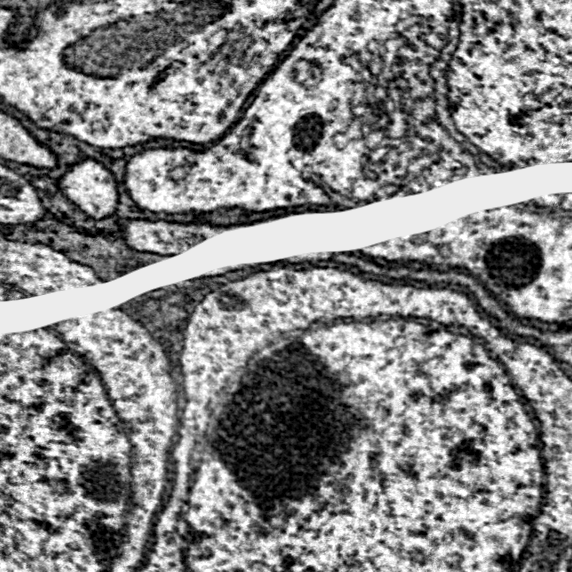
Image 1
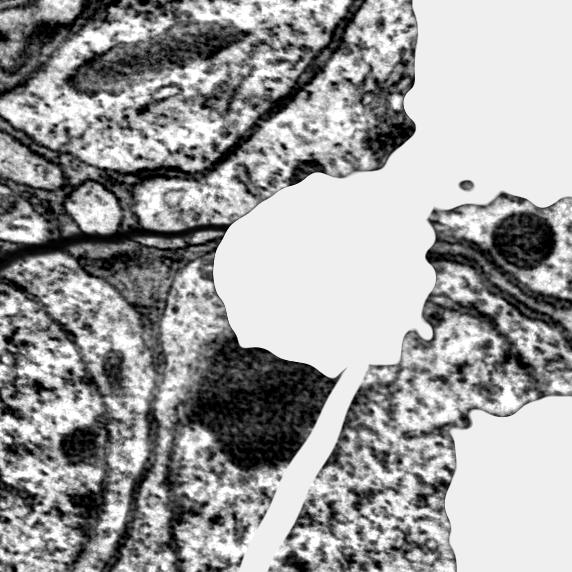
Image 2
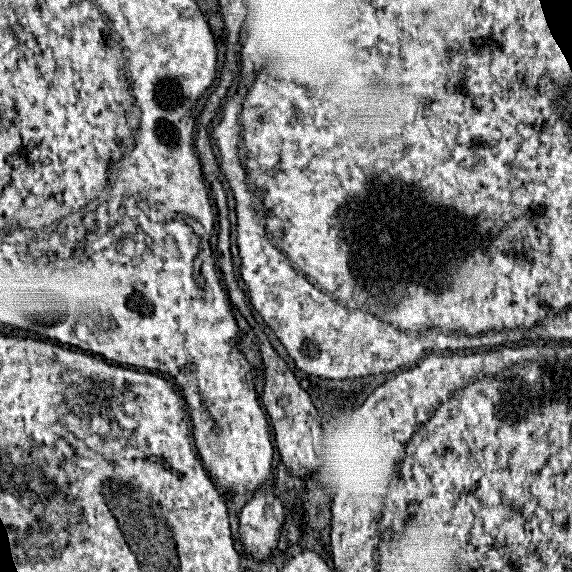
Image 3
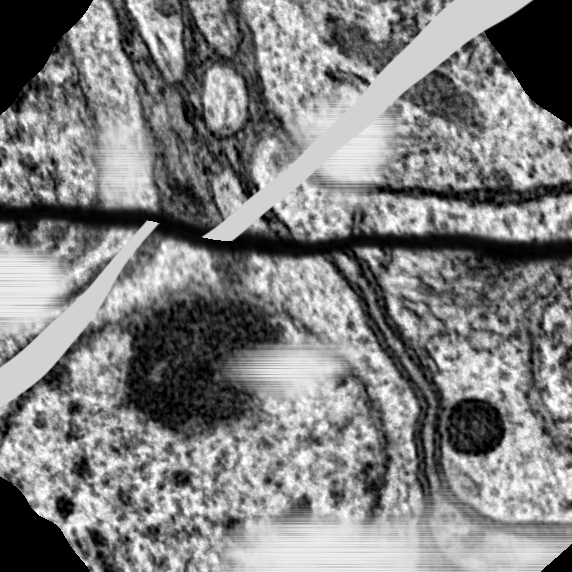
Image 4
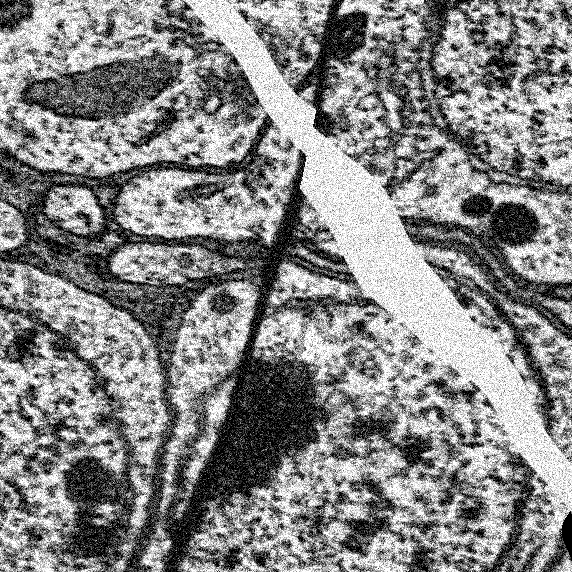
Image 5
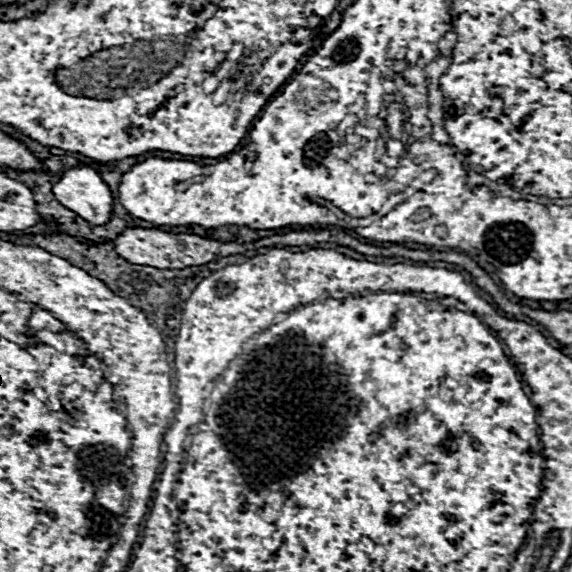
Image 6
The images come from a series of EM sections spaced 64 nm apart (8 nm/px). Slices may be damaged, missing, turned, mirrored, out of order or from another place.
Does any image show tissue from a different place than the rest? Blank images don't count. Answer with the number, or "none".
none

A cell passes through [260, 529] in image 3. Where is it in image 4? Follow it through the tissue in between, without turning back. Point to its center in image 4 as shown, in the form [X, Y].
[226, 101]

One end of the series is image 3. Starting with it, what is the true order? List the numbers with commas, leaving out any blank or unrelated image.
3, 5, 6, 1, 2, 4

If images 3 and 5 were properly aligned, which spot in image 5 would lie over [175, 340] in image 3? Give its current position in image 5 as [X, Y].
[277, 184]

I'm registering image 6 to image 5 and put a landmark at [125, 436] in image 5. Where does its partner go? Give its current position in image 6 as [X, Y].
[131, 419]

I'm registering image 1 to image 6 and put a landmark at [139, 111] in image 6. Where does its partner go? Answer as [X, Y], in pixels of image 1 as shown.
[134, 90]

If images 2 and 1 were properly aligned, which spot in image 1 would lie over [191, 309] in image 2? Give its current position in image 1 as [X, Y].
[214, 342]

